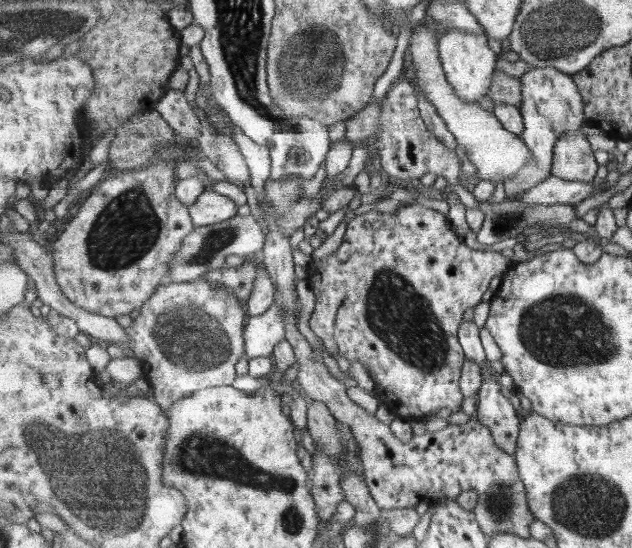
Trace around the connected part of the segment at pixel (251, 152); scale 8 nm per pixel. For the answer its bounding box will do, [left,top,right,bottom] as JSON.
[232,123,272,199]

